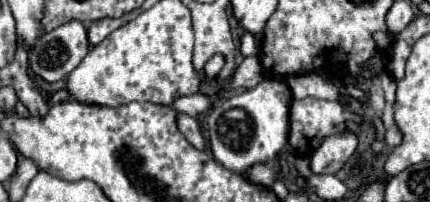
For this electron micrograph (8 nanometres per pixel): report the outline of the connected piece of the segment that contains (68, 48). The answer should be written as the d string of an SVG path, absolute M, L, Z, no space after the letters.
M73 20L55 28L53 32L43 34L39 48L31 50L29 66L43 80L55 82L67 78L67 74L77 68L87 52L87 28L83 22Z

